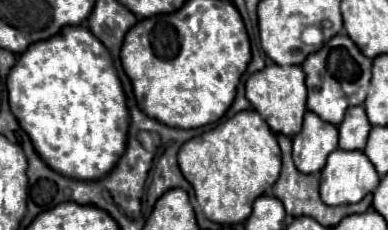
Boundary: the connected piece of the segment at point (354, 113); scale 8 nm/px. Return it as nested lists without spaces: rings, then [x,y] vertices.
[[[350,107],[346,111],[344,121],[338,125],[340,131],[340,149],[346,151],[362,151],[366,147],[366,139],[372,125],[366,117],[366,111],[362,107]]]

